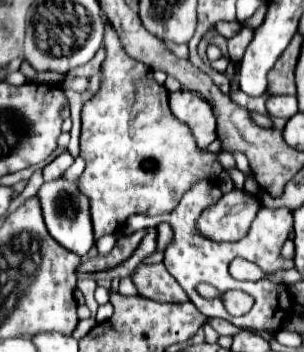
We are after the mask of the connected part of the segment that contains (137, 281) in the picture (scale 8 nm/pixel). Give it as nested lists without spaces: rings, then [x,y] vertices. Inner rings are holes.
[[[163,264],[153,266],[137,266],[137,270],[131,274],[131,280],[139,292],[139,296],[145,296],[155,302],[187,302],[187,294],[181,290],[177,280],[167,272]]]

